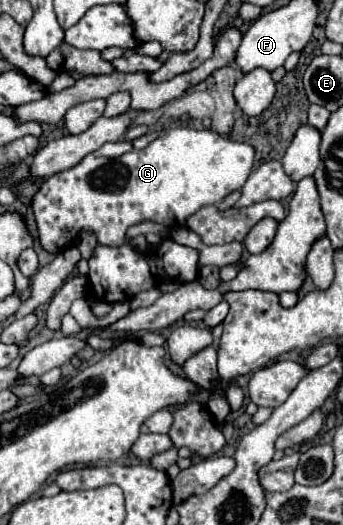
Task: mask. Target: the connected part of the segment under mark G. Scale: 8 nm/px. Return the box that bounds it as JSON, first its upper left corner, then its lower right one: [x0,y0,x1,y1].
[33,128,255,252]

